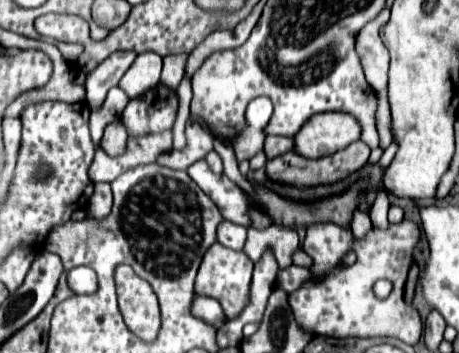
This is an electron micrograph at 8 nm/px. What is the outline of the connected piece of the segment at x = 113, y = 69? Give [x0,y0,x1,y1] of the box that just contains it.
[84,52,136,110]

